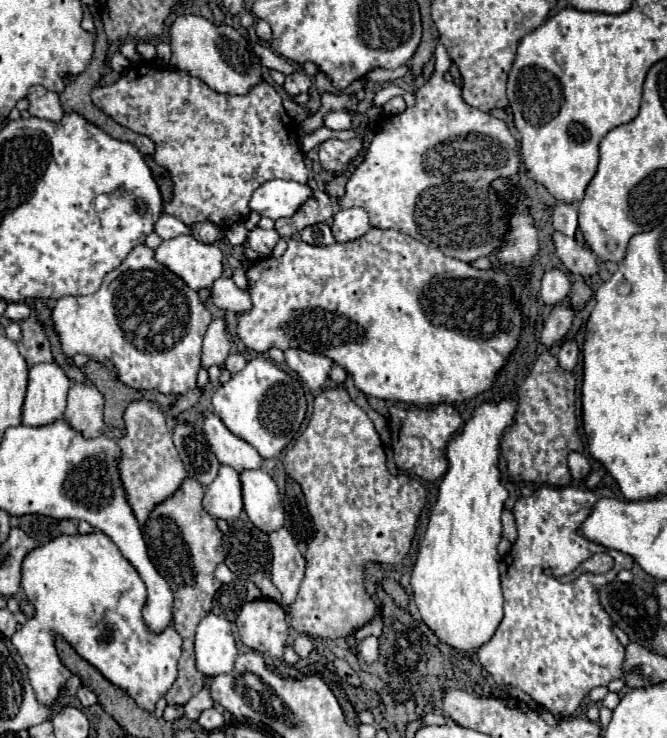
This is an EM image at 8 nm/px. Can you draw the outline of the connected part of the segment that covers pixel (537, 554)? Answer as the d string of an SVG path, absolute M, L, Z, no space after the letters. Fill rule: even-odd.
M540 486L532 496L520 498L514 506L514 518L518 526L518 538L512 544L510 552L500 560L500 582L504 594L504 618L494 632L494 636L476 650L480 664L492 674L498 684L516 686L522 692L530 694L544 710L552 714L570 716L584 696L594 686L608 686L612 680L622 676L624 662L624 646L612 632L612 620L604 612L598 600L598 588L608 584L620 570L632 568L634 560L628 554L618 550L610 550L614 558L614 568L608 574L582 574L570 582L560 582L554 576L544 572L544 566L552 570L552 574L572 574L586 558L606 552L604 546L598 546L578 534L578 526L586 520L588 512L592 512L592 504L600 496L612 496L610 488L576 488L576 486Z

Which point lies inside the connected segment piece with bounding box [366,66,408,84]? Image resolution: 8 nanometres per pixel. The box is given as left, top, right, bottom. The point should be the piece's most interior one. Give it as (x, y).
(380, 75)

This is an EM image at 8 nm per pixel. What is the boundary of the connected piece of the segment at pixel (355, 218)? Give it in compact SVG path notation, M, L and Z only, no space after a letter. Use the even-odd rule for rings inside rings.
M348 208L348 210L338 210L334 214L334 224L332 224L332 234L336 242L352 242L360 236L364 236L370 230L368 222L368 212L362 208Z

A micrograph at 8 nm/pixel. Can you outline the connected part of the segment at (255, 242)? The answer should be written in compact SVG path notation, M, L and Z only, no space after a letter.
M254 228L246 236L248 246L262 256L270 256L278 240L280 240L280 236L274 230L262 230L262 228Z

